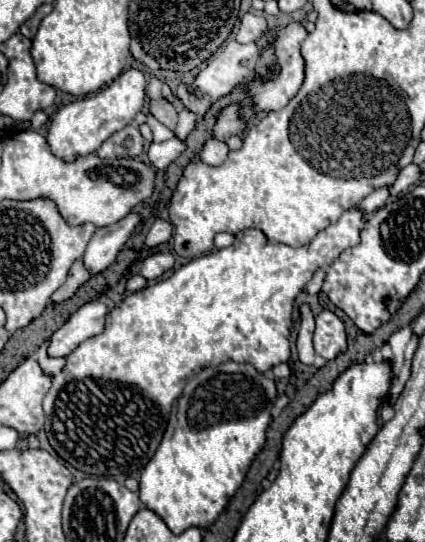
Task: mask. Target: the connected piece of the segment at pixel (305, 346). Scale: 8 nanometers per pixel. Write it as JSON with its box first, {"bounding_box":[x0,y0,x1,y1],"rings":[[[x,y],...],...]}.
{"bounding_box":[297,305,317,365],"rings":[[[303,305],[299,335],[297,335],[297,353],[299,353],[299,361],[305,365],[313,365],[313,361],[317,357],[317,353],[313,349],[313,329],[315,329],[315,321],[313,321],[311,309],[307,305]]]}

